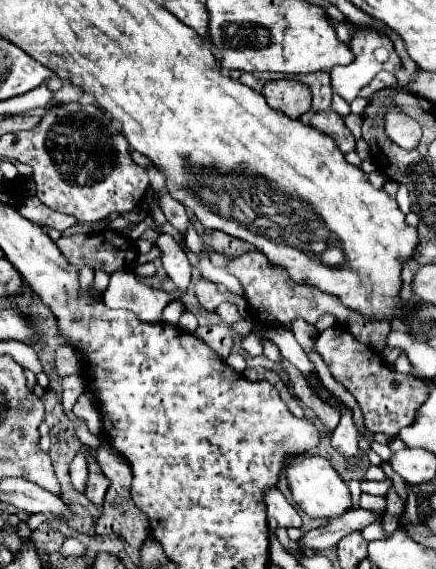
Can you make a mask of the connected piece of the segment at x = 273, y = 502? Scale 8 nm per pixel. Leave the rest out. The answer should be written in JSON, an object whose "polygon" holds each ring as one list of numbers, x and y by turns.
{"polygon":[[270,488,268,492,264,492,264,504,266,504,266,512,268,512,268,526,270,530,282,526,282,528,290,528,302,526,302,518,298,514,296,508,292,508,292,504,282,496,282,492,278,488]]}

